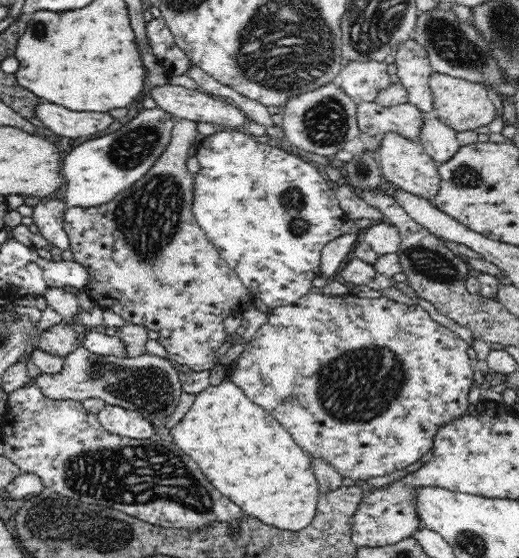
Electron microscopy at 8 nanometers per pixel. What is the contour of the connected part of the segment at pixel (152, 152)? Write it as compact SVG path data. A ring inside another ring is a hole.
M160 107L144 108L138 111L137 115L131 118L125 125L110 134L87 140L73 148L65 160L63 160L62 174L65 179L65 197L62 200L66 208L71 207L94 207L101 206L113 200L122 190L135 184L137 180L145 177L161 158L167 146L171 144L173 138L173 128L175 128L176 117Z

